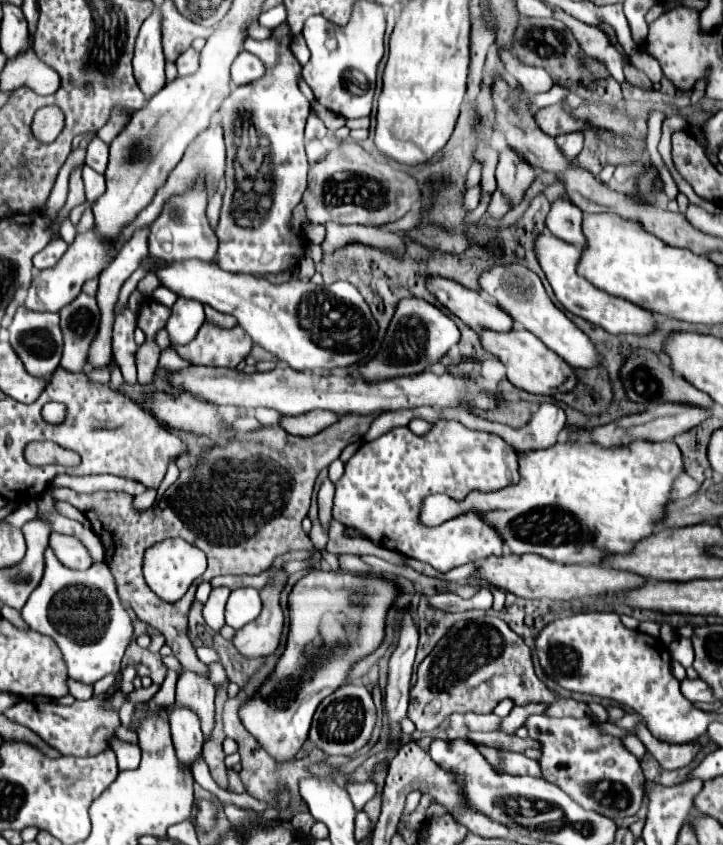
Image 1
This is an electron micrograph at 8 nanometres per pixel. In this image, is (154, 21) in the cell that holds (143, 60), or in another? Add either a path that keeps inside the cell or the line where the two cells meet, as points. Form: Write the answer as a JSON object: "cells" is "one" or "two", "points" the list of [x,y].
{"cells":"one","points":[[147,50]]}

